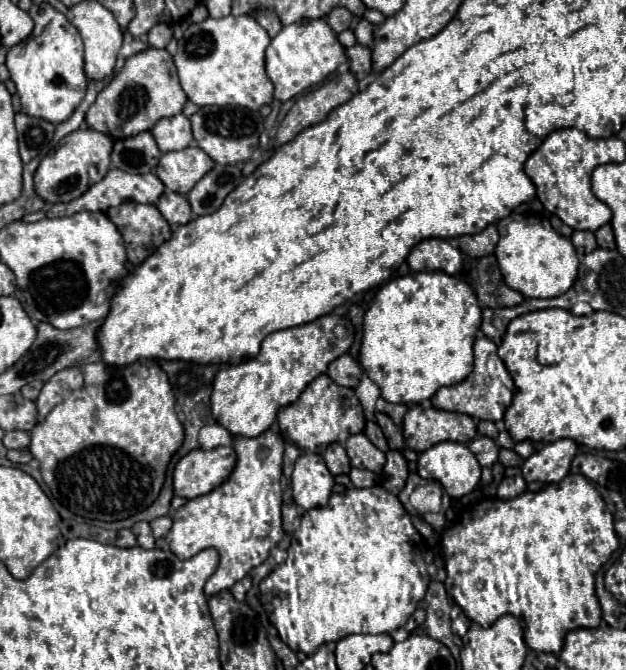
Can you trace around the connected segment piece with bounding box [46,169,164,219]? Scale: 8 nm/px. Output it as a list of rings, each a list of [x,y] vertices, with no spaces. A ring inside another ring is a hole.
[[[110,169],[108,175],[100,183],[92,185],[82,197],[70,201],[70,203],[56,203],[56,205],[52,205],[46,215],[50,219],[54,219],[54,217],[68,217],[68,215],[74,215],[74,213],[80,213],[80,211],[106,211],[108,207],[116,207],[116,205],[120,205],[124,201],[153,204],[162,195],[162,191],[164,191],[164,185],[154,173],[136,175],[136,173],[126,173],[126,171],[120,171],[120,169]]]

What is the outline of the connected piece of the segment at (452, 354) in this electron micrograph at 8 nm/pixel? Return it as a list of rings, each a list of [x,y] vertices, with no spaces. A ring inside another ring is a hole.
[[[444,271],[410,273],[380,287],[374,303],[364,315],[364,337],[360,349],[360,365],[366,375],[380,387],[388,403],[416,405],[430,399],[440,387],[464,381],[472,373],[472,345],[482,321],[482,307],[468,283]]]

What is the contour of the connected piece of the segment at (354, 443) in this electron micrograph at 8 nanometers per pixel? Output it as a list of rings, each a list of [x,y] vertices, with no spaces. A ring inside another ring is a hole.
[[[364,433],[350,435],[344,447],[346,447],[346,453],[350,457],[352,467],[368,469],[368,471],[374,471],[376,475],[380,475],[380,471],[386,463],[386,457]]]

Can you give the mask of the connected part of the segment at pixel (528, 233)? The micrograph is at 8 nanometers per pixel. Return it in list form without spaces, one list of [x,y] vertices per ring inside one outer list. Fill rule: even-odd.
[[[510,215],[498,221],[500,241],[496,245],[496,259],[504,281],[524,297],[548,299],[566,293],[578,275],[578,257],[568,237],[556,233],[546,215]]]

